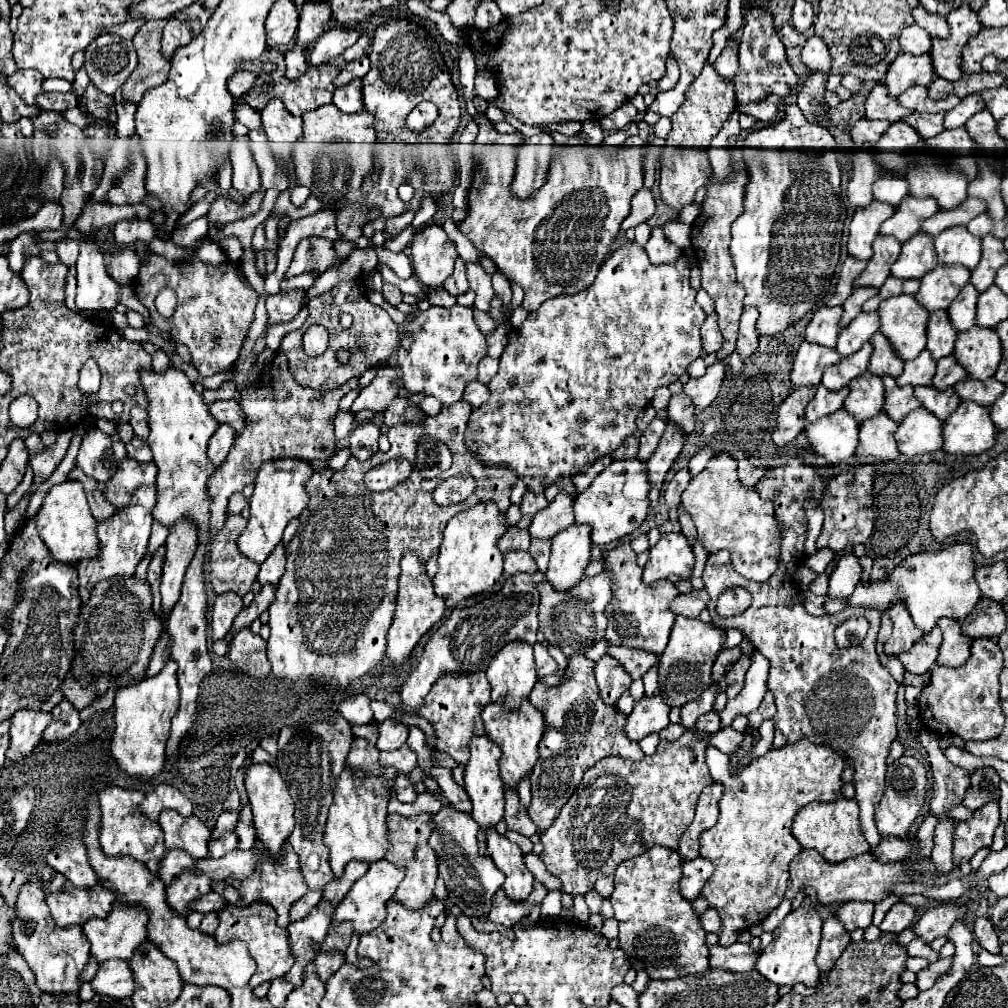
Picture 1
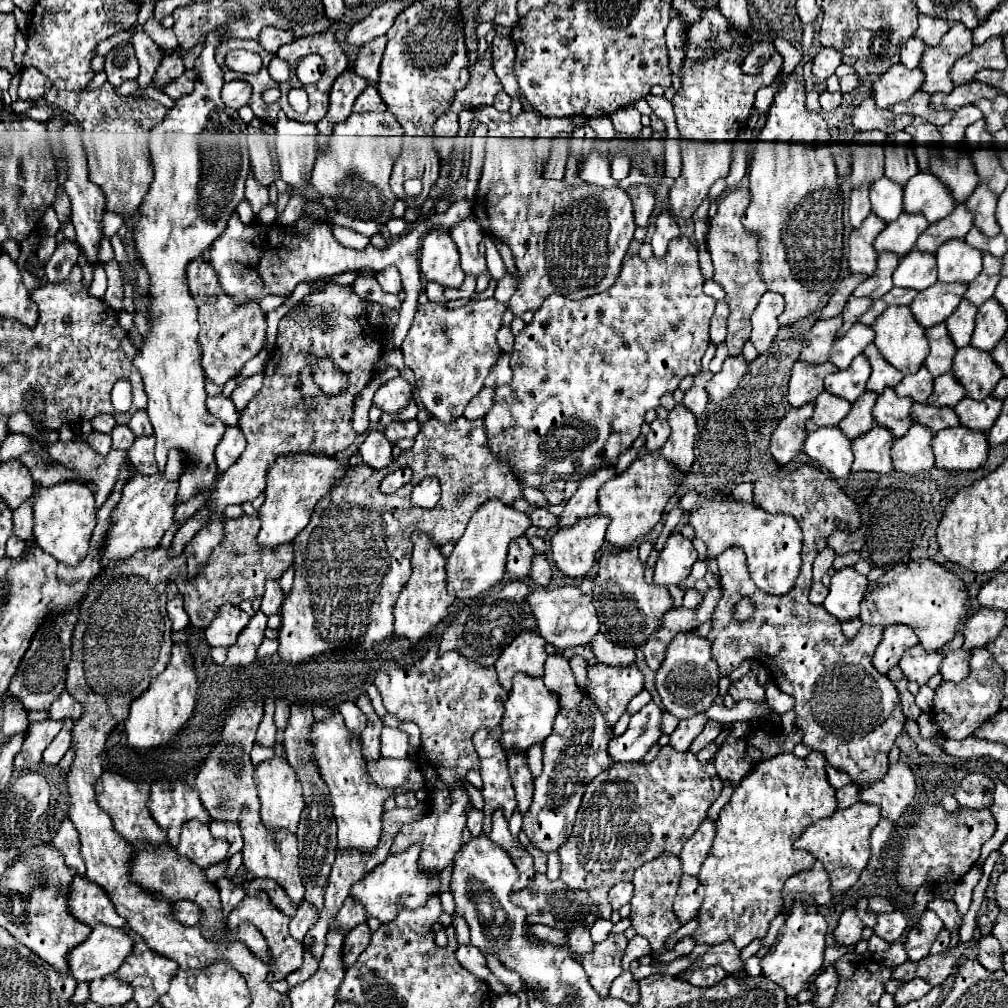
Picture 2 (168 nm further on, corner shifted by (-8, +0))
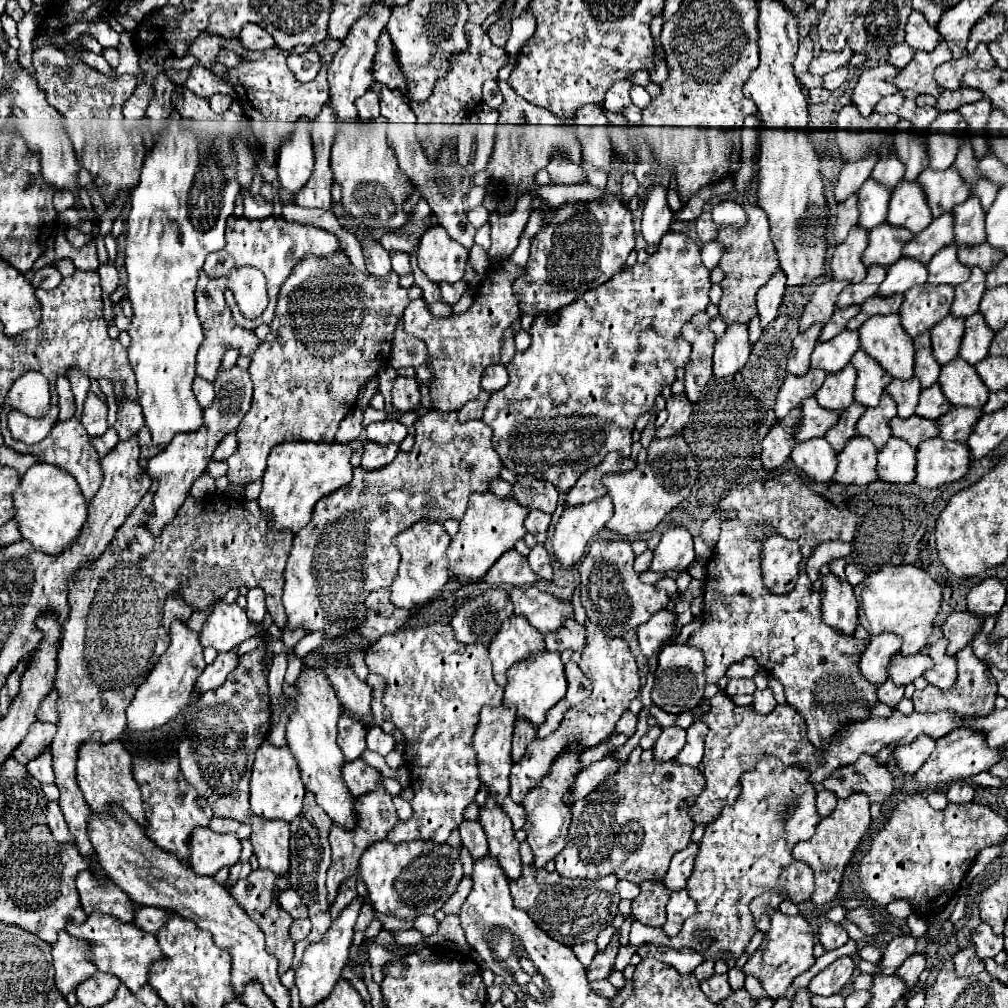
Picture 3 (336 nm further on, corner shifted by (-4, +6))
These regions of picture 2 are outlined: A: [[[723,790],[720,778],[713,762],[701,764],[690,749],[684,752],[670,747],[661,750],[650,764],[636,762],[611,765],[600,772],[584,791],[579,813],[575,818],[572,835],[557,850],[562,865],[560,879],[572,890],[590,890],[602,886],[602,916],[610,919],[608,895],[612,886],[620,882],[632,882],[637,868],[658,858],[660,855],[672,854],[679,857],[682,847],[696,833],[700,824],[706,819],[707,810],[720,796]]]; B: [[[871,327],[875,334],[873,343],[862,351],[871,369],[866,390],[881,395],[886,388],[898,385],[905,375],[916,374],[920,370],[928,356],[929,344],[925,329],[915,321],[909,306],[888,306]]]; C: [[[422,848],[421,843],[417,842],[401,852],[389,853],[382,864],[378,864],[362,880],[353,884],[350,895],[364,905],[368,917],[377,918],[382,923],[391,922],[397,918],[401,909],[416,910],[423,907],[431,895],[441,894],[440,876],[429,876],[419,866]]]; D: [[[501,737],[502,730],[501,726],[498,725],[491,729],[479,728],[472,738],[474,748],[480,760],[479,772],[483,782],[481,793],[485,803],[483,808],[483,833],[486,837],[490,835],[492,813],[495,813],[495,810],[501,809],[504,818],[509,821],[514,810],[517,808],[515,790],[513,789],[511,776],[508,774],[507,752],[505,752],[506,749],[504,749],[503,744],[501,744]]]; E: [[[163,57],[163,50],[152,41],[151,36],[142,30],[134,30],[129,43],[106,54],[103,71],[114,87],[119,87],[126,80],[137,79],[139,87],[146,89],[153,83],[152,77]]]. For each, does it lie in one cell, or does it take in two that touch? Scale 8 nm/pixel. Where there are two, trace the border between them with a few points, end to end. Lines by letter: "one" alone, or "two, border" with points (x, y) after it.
A: one
B: two, border (872, 343), (887, 360), (904, 375)
C: one
D: one
E: two, border (130, 41), (138, 65), (137, 78)

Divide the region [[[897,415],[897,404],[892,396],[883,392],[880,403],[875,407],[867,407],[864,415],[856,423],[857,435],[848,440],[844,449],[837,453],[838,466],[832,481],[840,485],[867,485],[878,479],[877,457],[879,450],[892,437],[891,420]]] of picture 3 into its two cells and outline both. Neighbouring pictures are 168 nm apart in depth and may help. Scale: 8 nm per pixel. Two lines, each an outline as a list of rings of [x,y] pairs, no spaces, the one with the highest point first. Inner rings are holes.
[[[883,392],[880,403],[875,407],[867,407],[864,415],[856,423],[859,436],[870,438],[877,450],[882,450],[892,437],[891,420],[897,415],[897,404],[892,396]]]
[[[854,435],[844,449],[837,453],[838,466],[832,481],[840,485],[867,485],[878,479],[878,452],[866,436]]]

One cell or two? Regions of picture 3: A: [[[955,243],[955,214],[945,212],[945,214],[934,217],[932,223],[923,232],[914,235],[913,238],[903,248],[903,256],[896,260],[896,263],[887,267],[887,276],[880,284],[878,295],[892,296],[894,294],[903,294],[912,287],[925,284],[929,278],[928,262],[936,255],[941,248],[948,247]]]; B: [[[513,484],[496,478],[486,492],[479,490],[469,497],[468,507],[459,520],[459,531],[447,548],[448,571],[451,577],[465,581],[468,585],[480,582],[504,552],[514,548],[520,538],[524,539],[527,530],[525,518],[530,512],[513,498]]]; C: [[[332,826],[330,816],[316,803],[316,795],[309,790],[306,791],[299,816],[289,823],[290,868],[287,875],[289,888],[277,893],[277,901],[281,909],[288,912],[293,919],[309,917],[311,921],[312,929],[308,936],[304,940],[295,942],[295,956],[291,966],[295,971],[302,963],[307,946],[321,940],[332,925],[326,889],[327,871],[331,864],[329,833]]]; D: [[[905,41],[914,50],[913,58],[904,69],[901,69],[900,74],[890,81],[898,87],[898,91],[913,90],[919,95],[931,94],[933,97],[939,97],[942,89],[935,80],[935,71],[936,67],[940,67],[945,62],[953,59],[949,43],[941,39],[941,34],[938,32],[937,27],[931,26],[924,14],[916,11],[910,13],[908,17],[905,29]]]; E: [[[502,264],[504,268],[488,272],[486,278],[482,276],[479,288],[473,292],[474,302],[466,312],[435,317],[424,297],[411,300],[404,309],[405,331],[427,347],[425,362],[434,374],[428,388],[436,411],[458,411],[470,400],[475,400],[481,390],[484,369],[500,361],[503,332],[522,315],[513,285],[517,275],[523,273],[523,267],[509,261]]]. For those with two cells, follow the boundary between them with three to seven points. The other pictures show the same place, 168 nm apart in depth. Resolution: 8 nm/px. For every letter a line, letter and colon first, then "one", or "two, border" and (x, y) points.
A: two, border (903, 255), (917, 259), (926, 265)
B: two, border (488, 491), (502, 498), (512, 497)
C: two, border (289, 887), (302, 900), (308, 916)
D: two, border (940, 38), (931, 50), (914, 51)
E: one

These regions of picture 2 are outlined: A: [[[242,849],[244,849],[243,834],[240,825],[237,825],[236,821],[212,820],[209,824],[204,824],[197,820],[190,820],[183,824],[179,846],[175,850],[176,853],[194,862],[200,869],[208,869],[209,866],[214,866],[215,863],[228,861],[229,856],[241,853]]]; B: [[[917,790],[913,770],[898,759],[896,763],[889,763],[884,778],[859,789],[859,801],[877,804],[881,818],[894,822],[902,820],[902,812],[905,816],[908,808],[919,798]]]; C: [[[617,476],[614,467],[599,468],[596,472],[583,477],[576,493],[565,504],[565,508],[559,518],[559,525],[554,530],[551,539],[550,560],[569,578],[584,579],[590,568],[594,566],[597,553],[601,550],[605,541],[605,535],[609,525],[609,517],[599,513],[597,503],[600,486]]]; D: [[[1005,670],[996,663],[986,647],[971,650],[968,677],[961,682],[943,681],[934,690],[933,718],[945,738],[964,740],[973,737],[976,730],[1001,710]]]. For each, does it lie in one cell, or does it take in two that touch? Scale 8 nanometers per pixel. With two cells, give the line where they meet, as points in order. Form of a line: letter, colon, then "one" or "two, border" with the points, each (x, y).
A: two, border (209, 824), (208, 829), (215, 837), (223, 837), (228, 842), (227, 853), (229, 855)
B: one
C: two, border (599, 514), (587, 515), (570, 525), (558, 527)
D: one

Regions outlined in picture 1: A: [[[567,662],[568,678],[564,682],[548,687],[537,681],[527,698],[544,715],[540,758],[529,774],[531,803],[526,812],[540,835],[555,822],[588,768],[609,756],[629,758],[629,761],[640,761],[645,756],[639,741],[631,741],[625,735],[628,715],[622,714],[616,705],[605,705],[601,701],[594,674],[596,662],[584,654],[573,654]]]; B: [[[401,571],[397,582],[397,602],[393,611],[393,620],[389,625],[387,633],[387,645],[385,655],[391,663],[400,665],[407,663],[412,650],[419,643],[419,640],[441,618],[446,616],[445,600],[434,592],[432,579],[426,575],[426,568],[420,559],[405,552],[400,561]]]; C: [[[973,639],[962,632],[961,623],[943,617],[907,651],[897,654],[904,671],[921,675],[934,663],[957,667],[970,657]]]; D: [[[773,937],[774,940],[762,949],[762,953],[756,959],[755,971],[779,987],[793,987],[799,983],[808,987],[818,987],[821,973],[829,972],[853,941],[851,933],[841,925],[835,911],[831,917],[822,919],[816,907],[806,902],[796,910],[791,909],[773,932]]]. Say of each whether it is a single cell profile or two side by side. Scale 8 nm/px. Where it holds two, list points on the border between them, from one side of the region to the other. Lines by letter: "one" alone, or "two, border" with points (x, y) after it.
A: one
B: one
C: two, border (937, 624), (941, 637), (936, 658), (937, 662)
D: two, border (823, 919), (821, 937), (815, 955), (817, 968), (821, 972)

